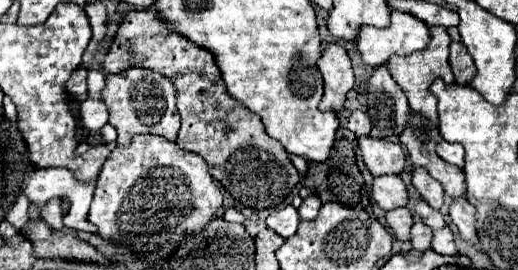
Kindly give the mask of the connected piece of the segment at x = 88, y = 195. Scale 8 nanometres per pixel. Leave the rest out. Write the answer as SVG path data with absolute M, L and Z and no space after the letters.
M47 167L47 169L37 169L33 171L27 187L25 187L25 195L31 201L29 205L29 217L31 219L39 219L39 209L41 209L41 201L49 201L53 197L65 197L69 201L69 211L64 217L64 226L75 229L77 231L84 231L89 233L96 233L97 228L89 219L89 205L95 191L95 179L91 181L79 181L69 169L65 167Z

